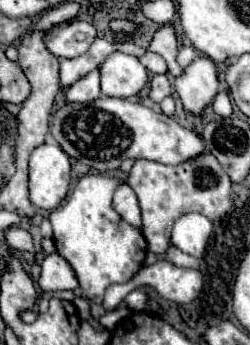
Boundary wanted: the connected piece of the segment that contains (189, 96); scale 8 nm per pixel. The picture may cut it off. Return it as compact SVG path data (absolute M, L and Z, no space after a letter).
M195 58L177 78L175 90L183 102L183 108L193 114L201 114L207 104L219 92L219 78L217 78L217 64L207 58Z

